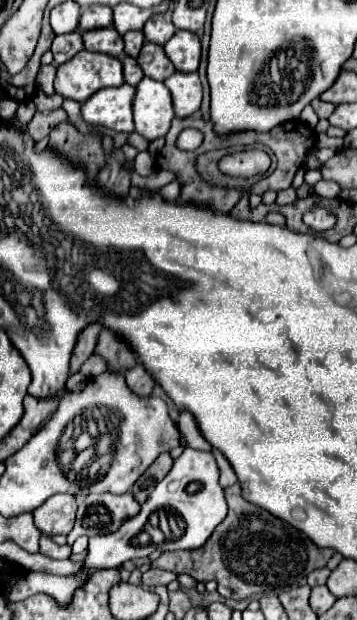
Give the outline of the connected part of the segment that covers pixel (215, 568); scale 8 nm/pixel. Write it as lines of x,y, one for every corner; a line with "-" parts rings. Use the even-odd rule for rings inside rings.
238,483
226,489
226,503
228,515
224,523
216,527
204,547
192,551
164,551
156,561
152,561
152,567
172,573
188,573
196,581
204,583
216,581
218,593
224,599
240,601
256,595
260,597
288,591
298,585
298,571
300,583
304,583
306,575
314,571
314,567
324,567
334,555
332,549
318,549
308,537
302,539
302,533
294,527
286,525
268,511
244,501

